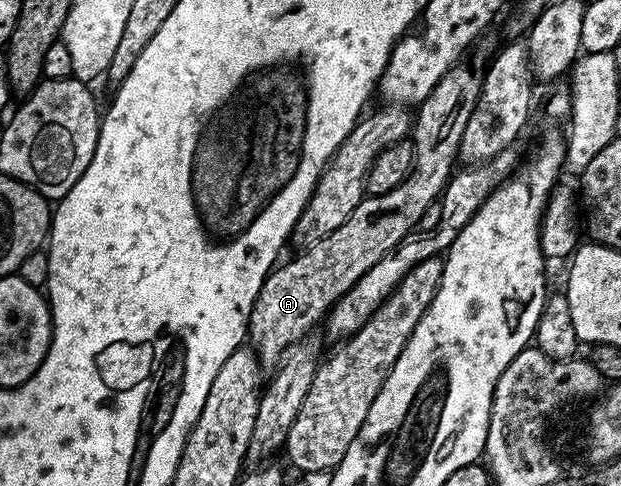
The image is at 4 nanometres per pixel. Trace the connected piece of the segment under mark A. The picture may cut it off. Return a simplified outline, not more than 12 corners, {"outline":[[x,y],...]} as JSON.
{"outline":[[484,73],[413,118],[415,167],[272,268],[249,344],[271,370],[416,231],[457,168]]}

